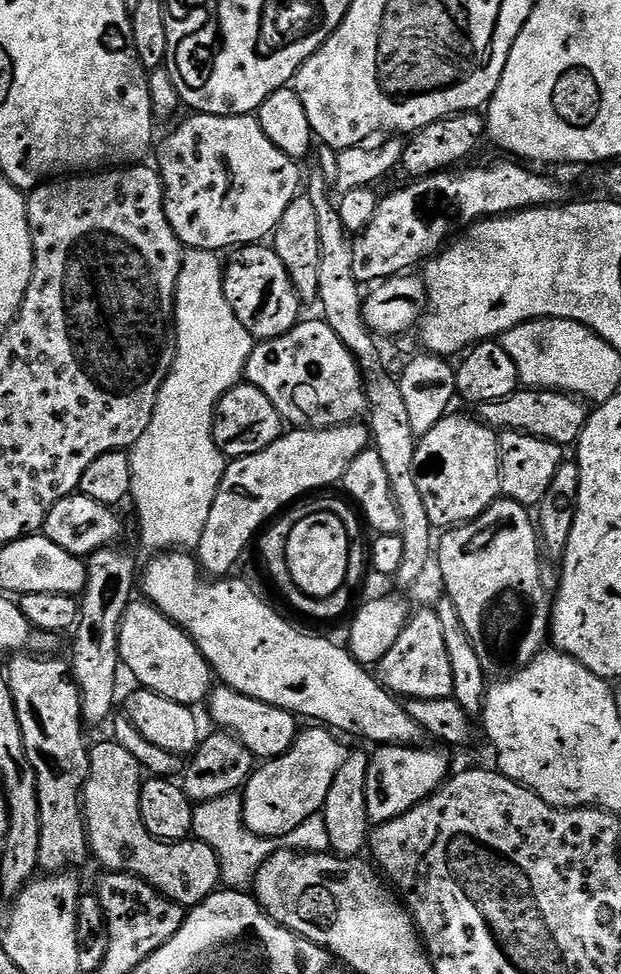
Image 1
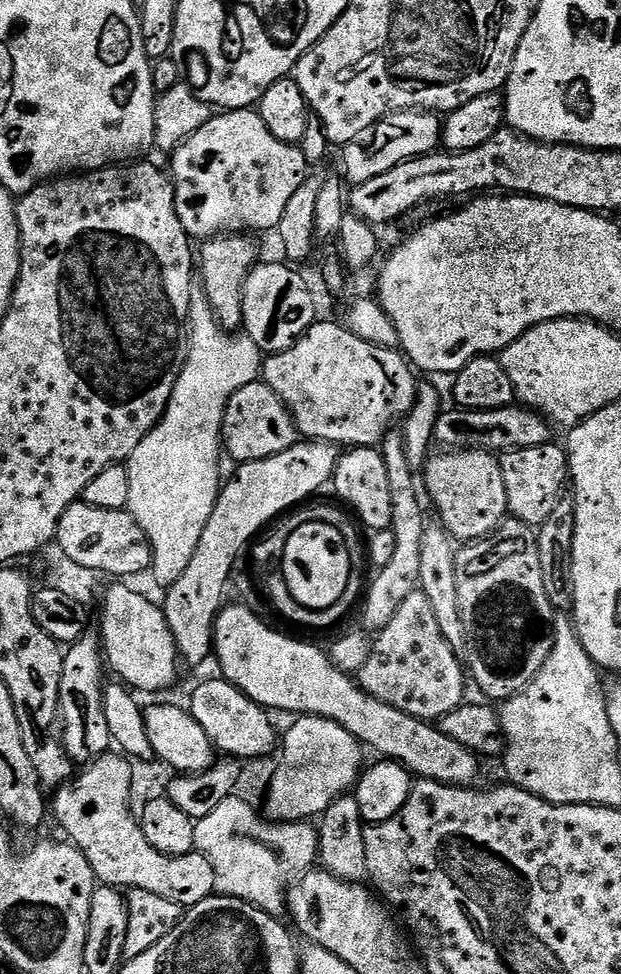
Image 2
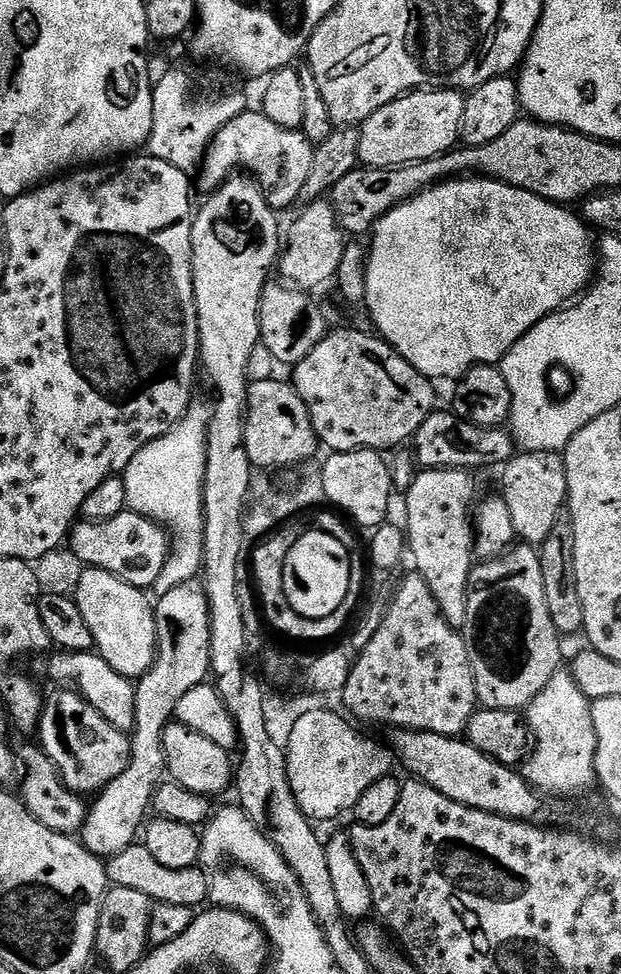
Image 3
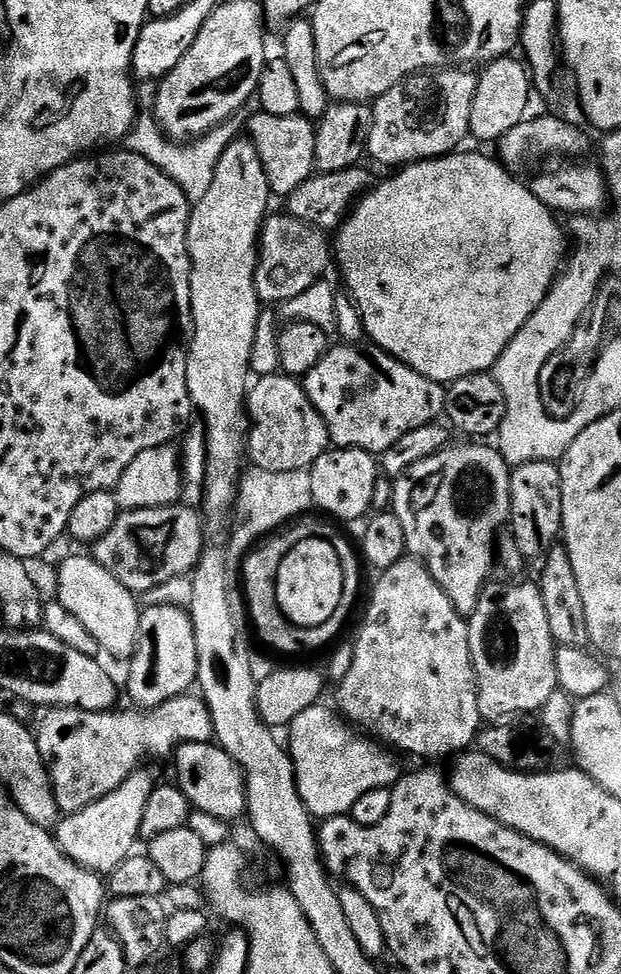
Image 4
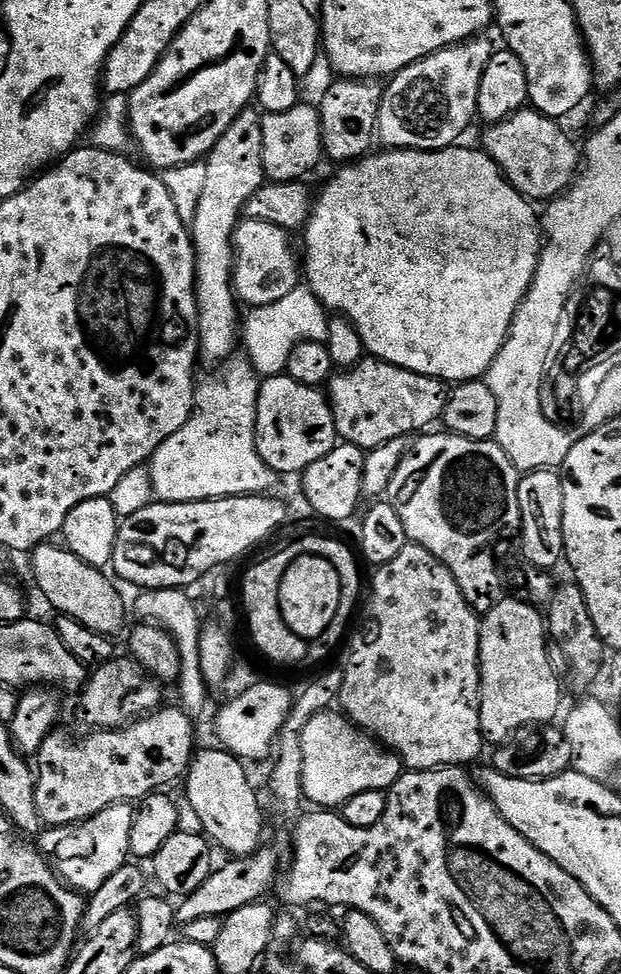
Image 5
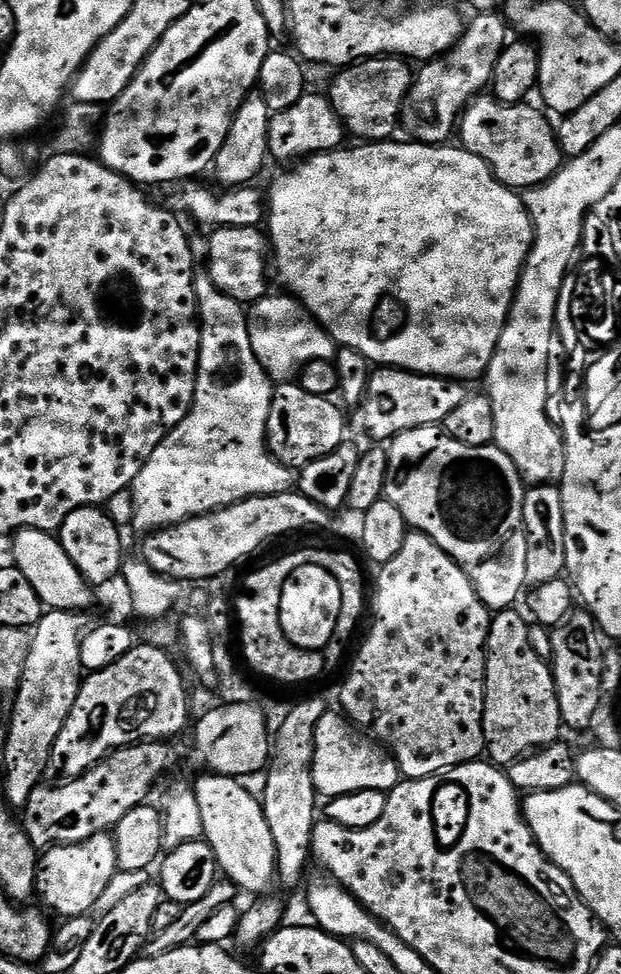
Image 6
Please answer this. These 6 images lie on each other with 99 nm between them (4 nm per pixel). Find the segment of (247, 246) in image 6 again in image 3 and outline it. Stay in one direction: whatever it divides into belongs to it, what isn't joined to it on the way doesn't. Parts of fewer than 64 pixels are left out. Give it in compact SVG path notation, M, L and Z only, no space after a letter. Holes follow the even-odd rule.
M329 199L309 201L300 216L286 232L286 243L278 260L278 272L287 283L303 291L313 291L327 281L333 281L347 246L346 234Z

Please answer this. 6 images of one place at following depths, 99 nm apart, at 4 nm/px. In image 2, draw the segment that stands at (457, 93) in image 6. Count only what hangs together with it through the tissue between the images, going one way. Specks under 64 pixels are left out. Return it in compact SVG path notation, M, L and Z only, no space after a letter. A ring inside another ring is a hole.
M427 110L411 112L395 112L382 118L370 130L362 130L358 138L343 145L344 172L349 185L361 184L377 174L386 174L398 162L406 162L410 158L424 156L427 152L435 152L442 144L442 120L437 113Z

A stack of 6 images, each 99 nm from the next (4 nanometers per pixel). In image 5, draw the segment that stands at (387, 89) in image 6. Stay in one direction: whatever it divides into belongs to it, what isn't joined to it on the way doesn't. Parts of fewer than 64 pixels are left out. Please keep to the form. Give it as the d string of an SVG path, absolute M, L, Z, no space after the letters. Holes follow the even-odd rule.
M336 78L318 103L324 156L340 162L355 162L371 153L372 140L377 139L378 114L382 106L385 85L380 80Z

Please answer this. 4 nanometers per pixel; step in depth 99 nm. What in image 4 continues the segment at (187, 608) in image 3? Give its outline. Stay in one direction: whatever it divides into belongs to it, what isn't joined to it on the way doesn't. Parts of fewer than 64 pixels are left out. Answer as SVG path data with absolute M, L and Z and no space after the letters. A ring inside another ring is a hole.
M149 604L140 613L140 636L136 639L136 650L130 657L132 669L128 672L128 692L126 688L126 696L133 700L135 707L140 710L151 710L162 706L162 702L170 702L170 698L178 698L193 691L196 684L196 675L198 674L198 642L194 638L194 622L192 621L192 613L187 607L175 608L174 606L162 606L161 604ZM141 766L125 778L118 790L98 798L80 812L67 813L54 829L60 848L75 864L81 864L83 868L97 874L110 874L137 851L142 813L146 810L146 802L150 802L150 794L157 783L158 777L148 766Z

